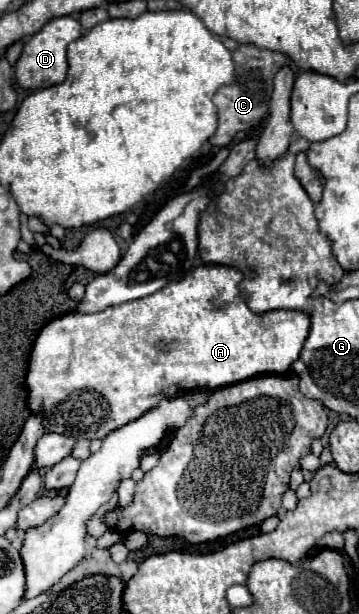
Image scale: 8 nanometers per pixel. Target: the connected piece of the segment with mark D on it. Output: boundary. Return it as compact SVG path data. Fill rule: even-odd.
M62 16L52 18L40 32L30 36L30 40L24 44L22 56L16 64L16 82L26 90L38 90L44 86L54 86L64 82L68 64L66 64L66 46L82 36L82 26L76 16Z

